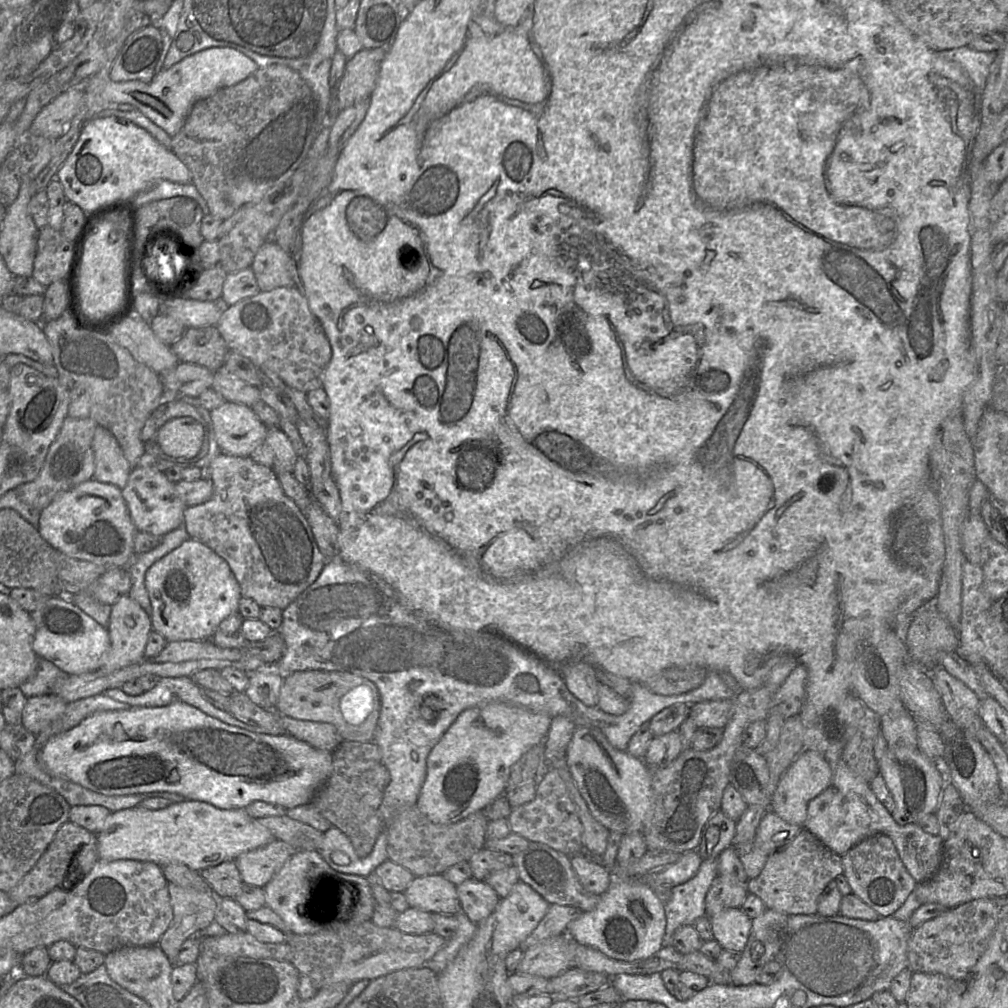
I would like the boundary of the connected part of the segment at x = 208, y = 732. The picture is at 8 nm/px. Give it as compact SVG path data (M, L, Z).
M175 701L161 707L129 707L127 710L95 712L71 729L51 736L44 743L40 753L40 767L47 773L77 783L84 788L100 794L114 796L172 792L179 794L187 800L207 802L219 809L227 810L245 809L249 804L256 801L278 804L285 809L292 809L297 806L309 804L331 774L332 762L333 752L316 749L308 743L288 734L270 735L250 732L237 726L226 724L180 701Z

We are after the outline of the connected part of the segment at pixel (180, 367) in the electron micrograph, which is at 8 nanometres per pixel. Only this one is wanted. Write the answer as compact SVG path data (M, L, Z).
M179 362L174 368L163 373L161 380L165 390L198 398L213 383L213 371L206 367Z

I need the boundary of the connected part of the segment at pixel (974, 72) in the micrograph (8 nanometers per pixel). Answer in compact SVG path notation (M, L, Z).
M967 45L939 52L941 56L956 62L967 73L974 87L980 92L997 55L996 52L978 51Z

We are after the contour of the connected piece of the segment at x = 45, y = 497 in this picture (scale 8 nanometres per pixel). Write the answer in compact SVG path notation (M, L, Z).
M67 416L50 445L39 475L31 482L19 485L15 493L25 504L39 511L46 508L59 494L93 478L95 471L92 441L97 423L90 417L76 419Z

